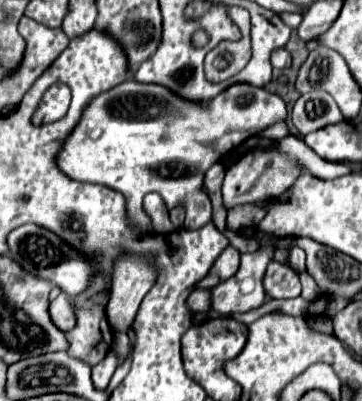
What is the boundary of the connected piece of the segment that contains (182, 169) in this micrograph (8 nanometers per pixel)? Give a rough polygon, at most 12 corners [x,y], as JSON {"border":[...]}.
{"border":[[124,81],[58,155],[76,181],[150,191],[212,223],[204,173],[284,119],[252,85],[208,101]]}

